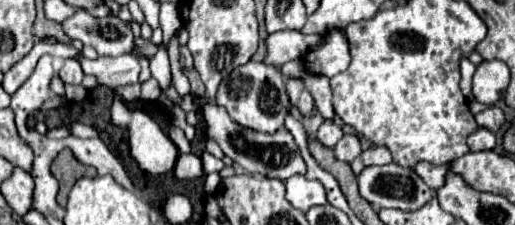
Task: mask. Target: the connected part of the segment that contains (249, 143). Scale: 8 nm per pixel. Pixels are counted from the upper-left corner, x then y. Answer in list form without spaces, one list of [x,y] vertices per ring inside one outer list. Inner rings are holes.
[[[204,102],[198,106],[198,110],[204,116],[206,122],[206,136],[208,140],[214,140],[222,152],[232,158],[234,162],[238,162],[244,170],[248,170],[250,174],[264,174],[268,178],[278,178],[278,180],[286,180],[294,174],[304,174],[306,172],[306,164],[298,152],[298,146],[294,144],[294,138],[290,136],[290,132],[286,132],[286,128],[278,128],[274,134],[266,134],[266,132],[256,132],[250,130],[246,126],[236,124],[234,120],[230,120],[228,112],[212,102]]]

